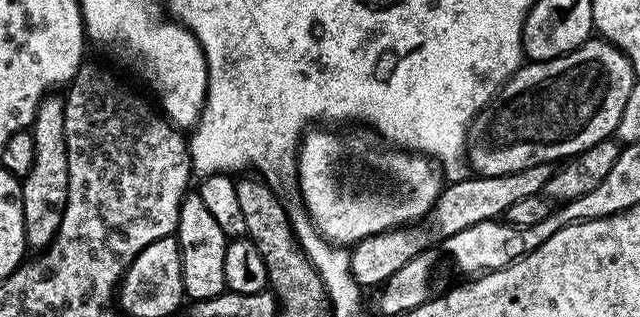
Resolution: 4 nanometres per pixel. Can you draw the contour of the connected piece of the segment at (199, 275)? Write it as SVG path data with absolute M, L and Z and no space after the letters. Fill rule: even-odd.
M199 194L186 195L179 210L179 222L175 233L177 245L181 251L181 265L183 266L183 286L185 295L190 301L214 300L216 296L224 296L227 289L223 274L224 259L227 258L227 246L230 237L215 222L203 203Z

